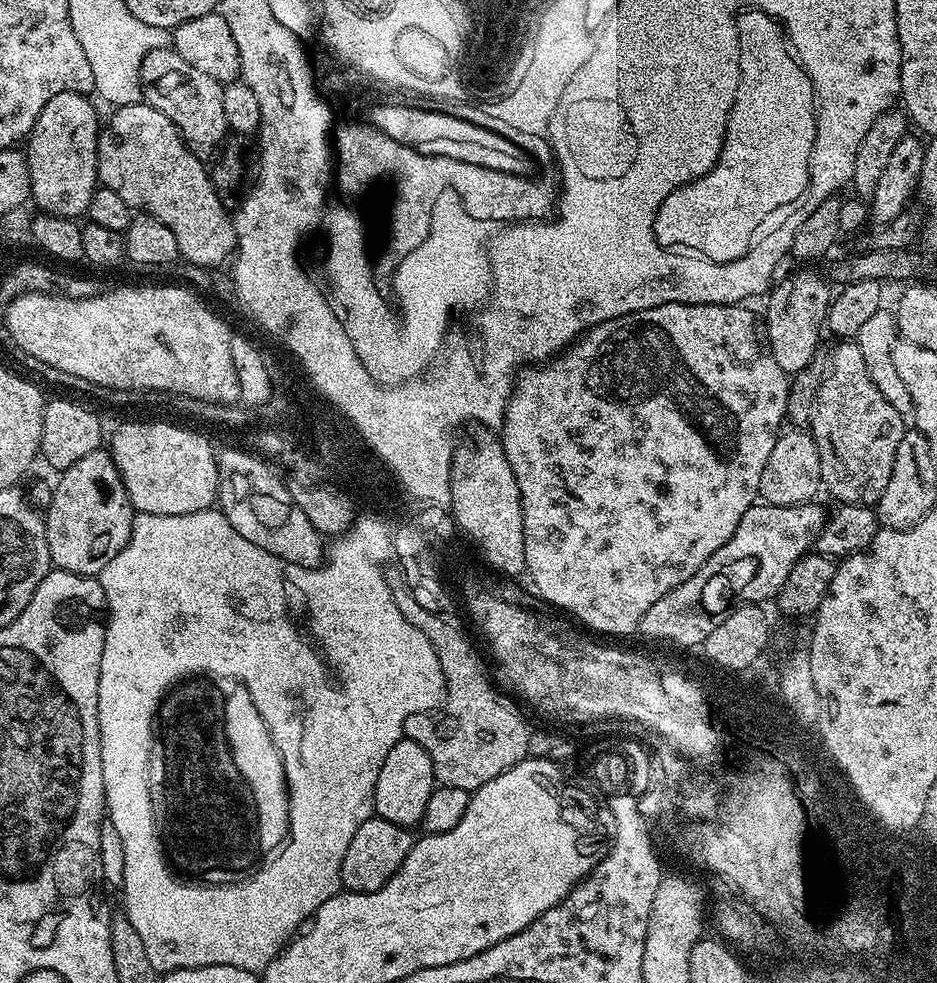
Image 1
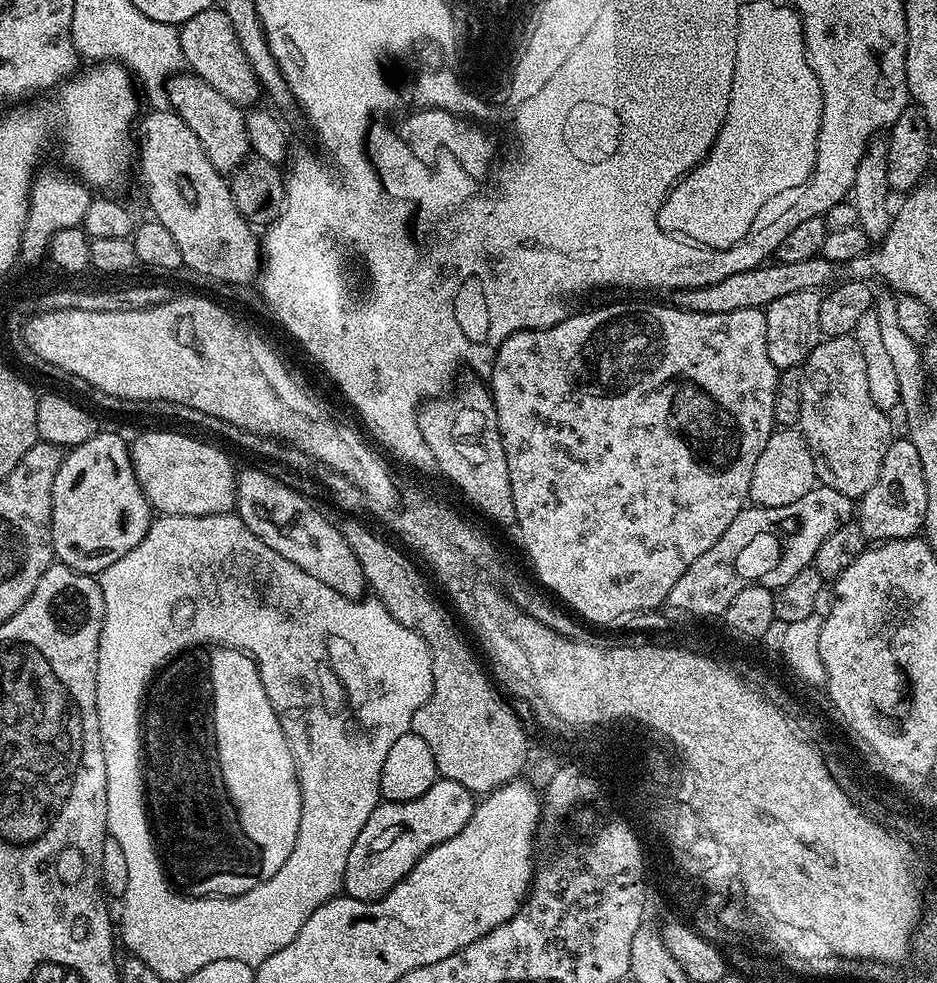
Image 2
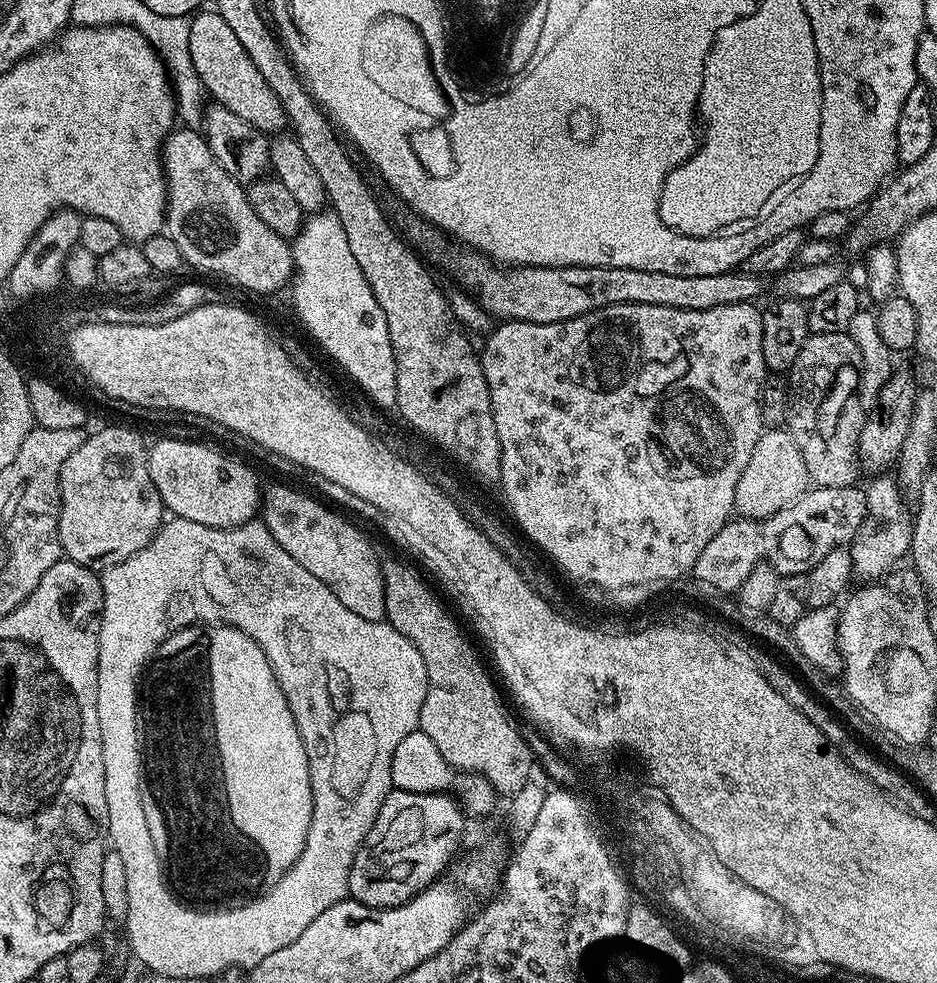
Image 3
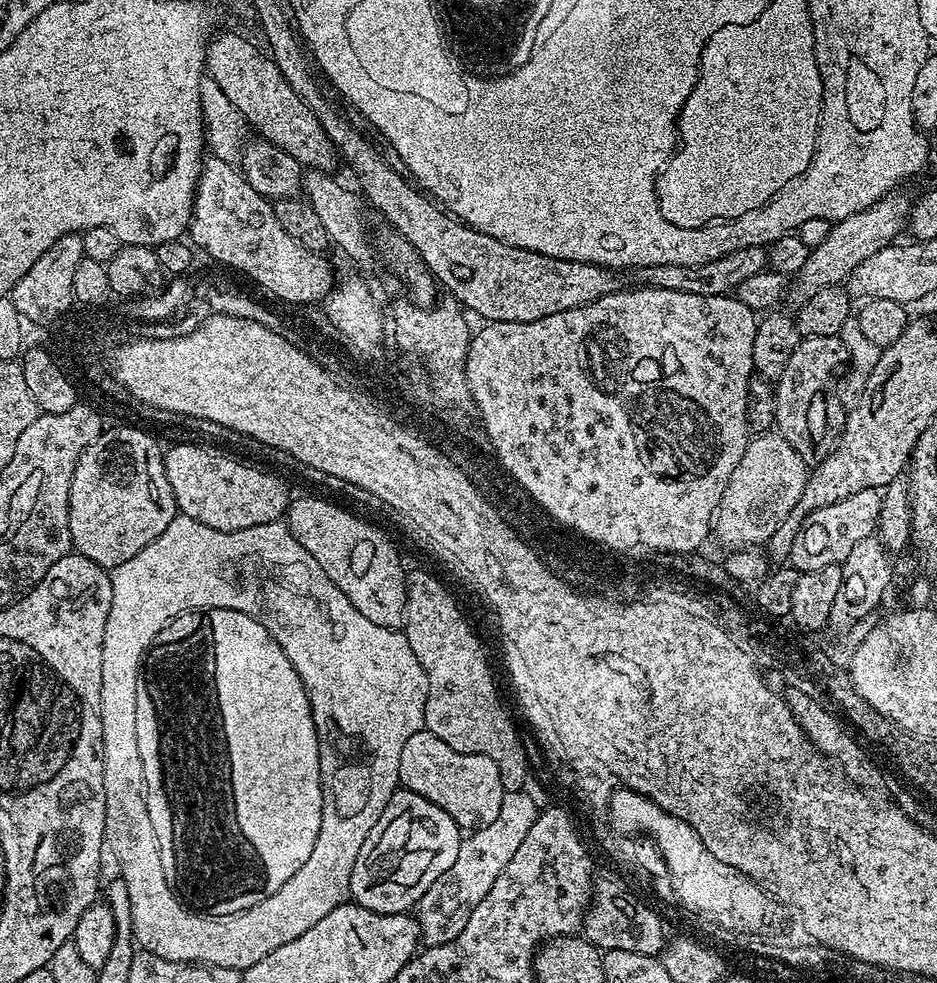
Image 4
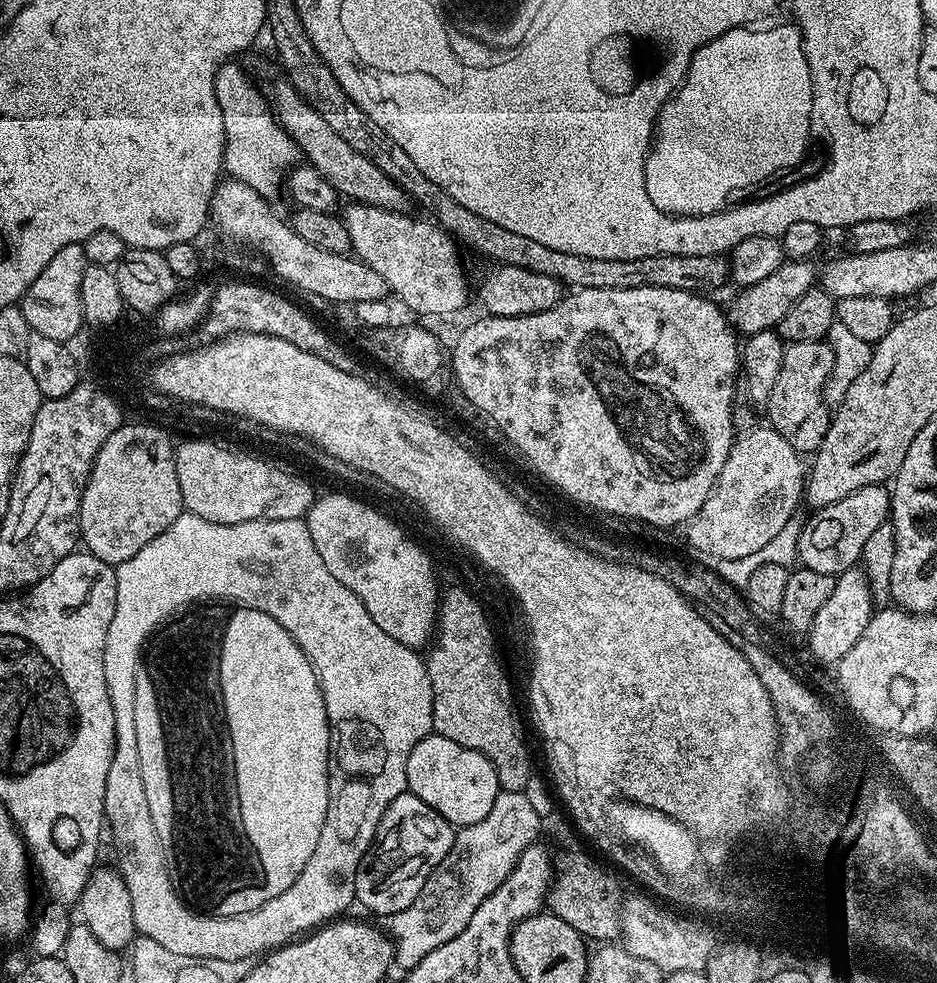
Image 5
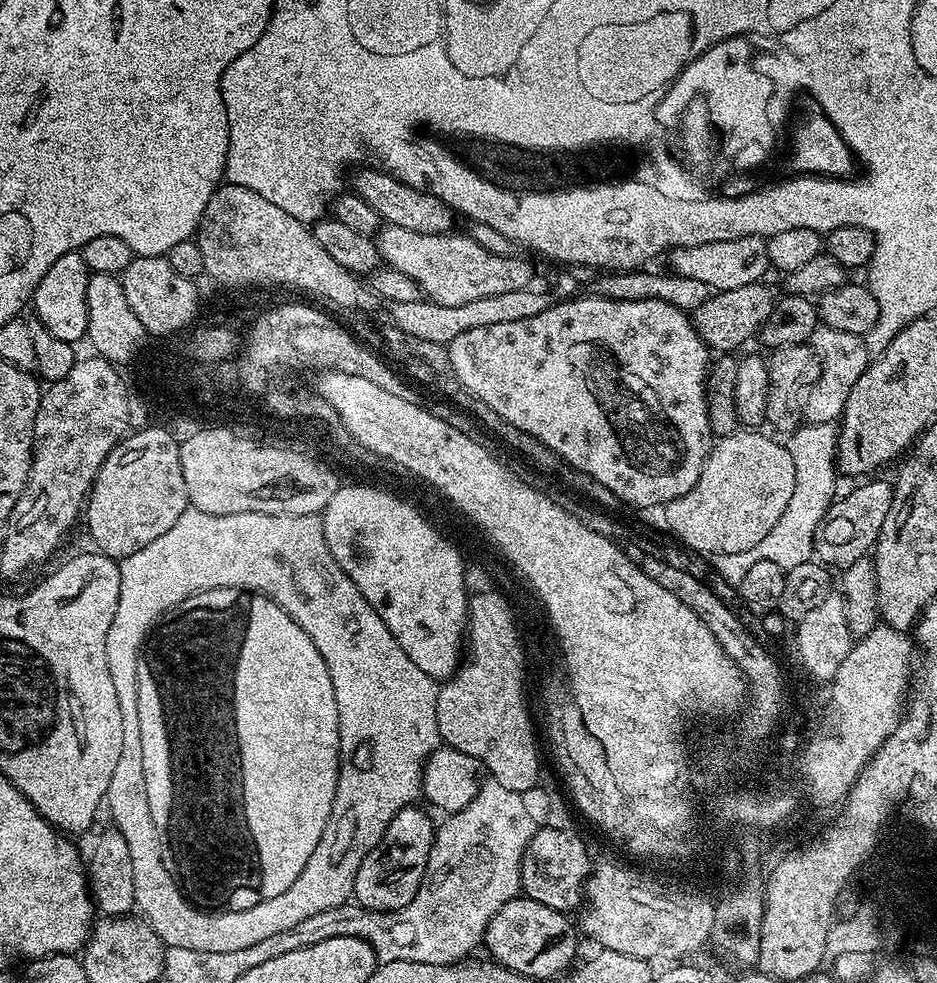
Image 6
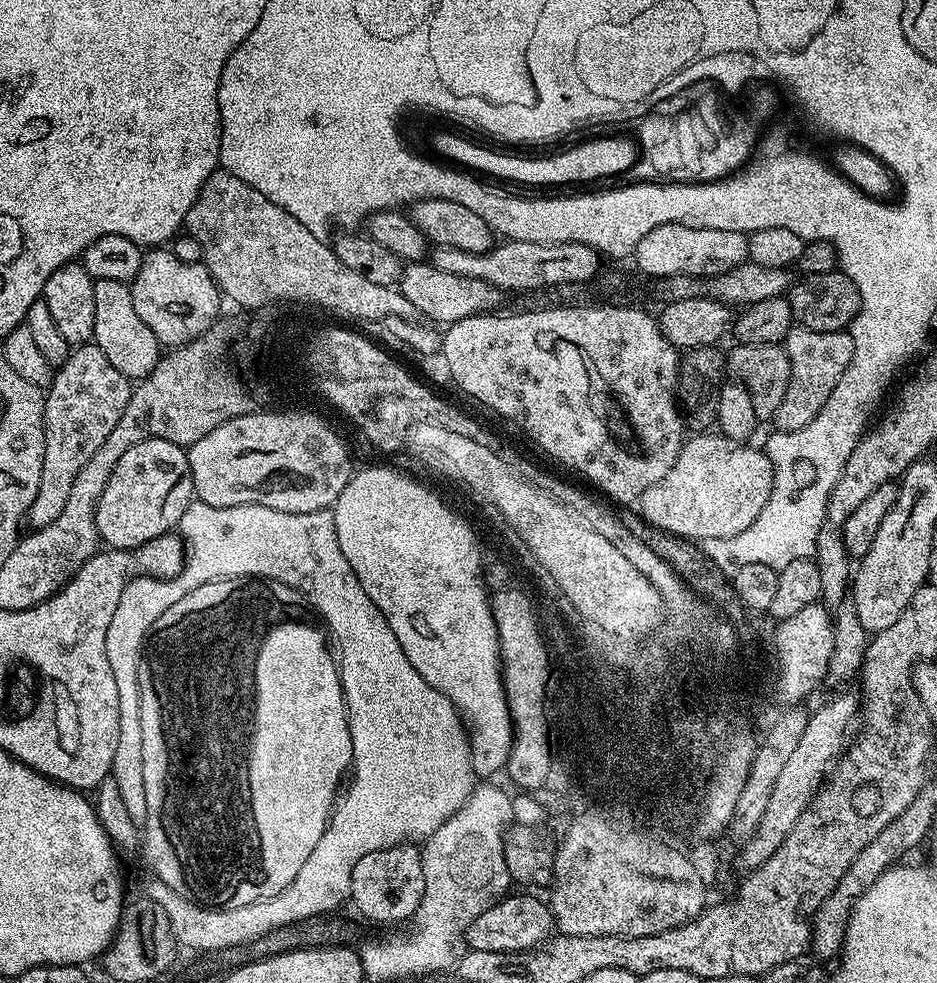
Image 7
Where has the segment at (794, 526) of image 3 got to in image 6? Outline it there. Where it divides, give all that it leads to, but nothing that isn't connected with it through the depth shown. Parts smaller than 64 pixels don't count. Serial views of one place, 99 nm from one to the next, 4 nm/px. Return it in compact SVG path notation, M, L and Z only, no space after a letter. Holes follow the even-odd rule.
M868 478L857 486L853 492L848 492L844 497L833 499L824 516L824 523L816 532L814 552L825 565L837 564L837 569L842 570L858 558L868 556L876 547L876 540L882 530L882 522L886 522L886 514L890 514L892 505L893 485L884 480Z

